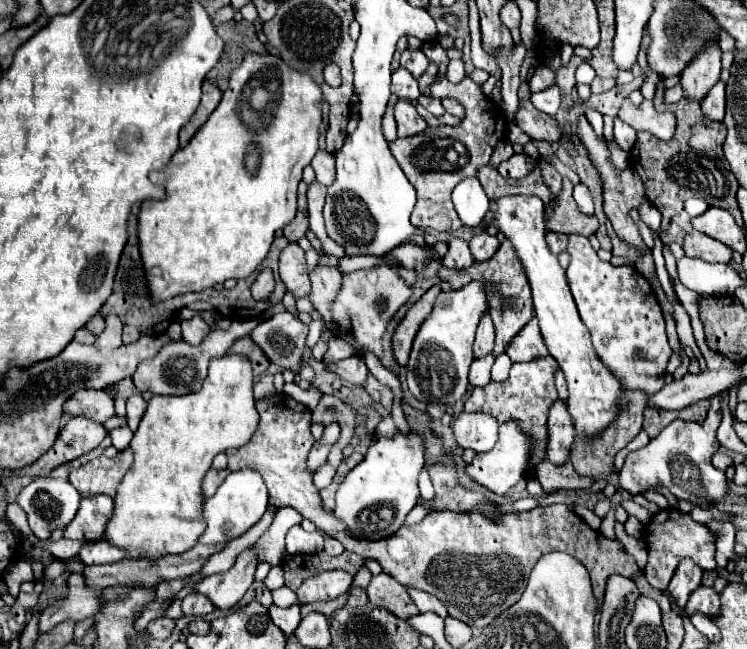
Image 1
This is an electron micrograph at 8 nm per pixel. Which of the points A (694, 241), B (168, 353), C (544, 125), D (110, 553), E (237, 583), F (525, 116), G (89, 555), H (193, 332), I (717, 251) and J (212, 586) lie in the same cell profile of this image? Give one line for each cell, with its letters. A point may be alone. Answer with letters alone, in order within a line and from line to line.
A I
B
C F
D G
E J
H

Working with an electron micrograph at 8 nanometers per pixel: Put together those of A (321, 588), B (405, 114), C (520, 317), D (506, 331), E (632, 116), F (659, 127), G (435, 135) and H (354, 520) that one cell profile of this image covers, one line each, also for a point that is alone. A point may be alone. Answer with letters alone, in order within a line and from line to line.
A
B
C D
E F
G
H

